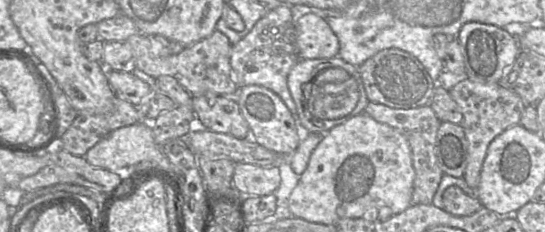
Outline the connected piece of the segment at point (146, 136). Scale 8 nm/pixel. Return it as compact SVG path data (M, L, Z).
M139 122L112 131L90 148L84 158L92 166L113 172L124 172L142 161L149 161L153 166L171 170L171 164L162 152L161 146L154 141L150 122Z

